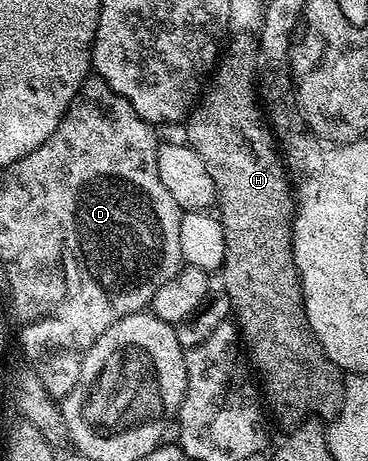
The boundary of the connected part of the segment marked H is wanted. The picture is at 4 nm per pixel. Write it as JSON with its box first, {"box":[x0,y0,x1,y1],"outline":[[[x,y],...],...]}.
{"box":[186,33,345,426],"outline":[[[237,33],[226,41],[221,59],[216,63],[205,91],[186,117],[187,143],[197,150],[197,154],[201,154],[201,162],[205,162],[209,178],[213,178],[217,215],[225,230],[221,288],[229,294],[234,323],[245,345],[246,355],[251,355],[249,360],[261,381],[270,415],[275,415],[286,426],[298,426],[308,418],[322,418],[330,422],[343,405],[345,373],[335,365],[333,358],[329,358],[329,354],[325,354],[305,314],[303,287],[291,245],[291,226],[295,215],[293,184],[281,159],[275,134],[261,107],[256,84],[258,63],[259,42],[256,33]]]}

